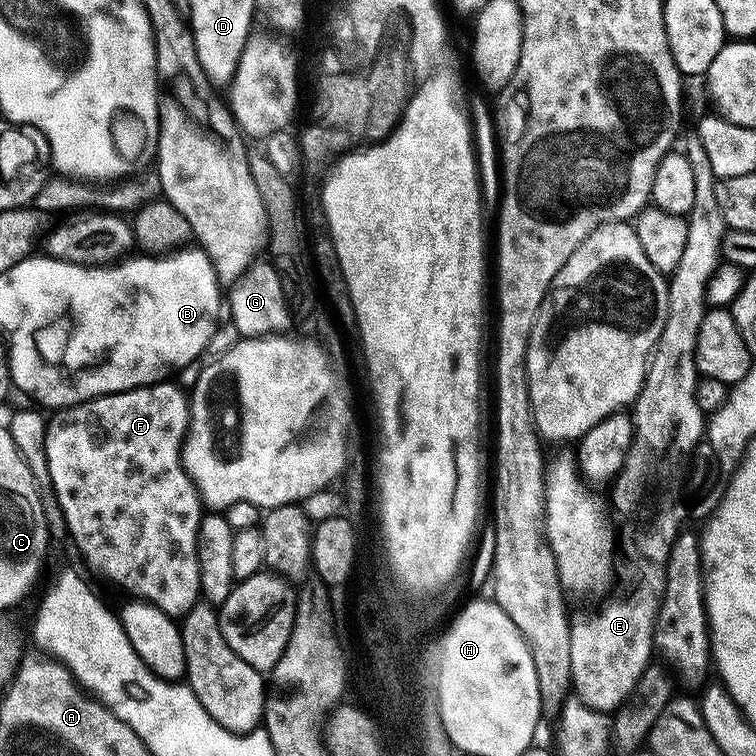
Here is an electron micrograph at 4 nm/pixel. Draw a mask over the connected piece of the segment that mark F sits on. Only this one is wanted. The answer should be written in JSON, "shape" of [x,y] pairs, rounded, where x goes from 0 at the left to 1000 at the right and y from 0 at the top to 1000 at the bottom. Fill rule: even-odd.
{"shape":[[[229,505],[193,508],[183,513],[173,513],[171,519],[148,519],[143,524],[131,524],[95,540],[81,540],[73,546],[74,552],[63,556],[61,569],[61,611],[66,616],[66,638],[74,649],[77,664],[82,669],[82,680],[87,685],[87,696],[94,718],[101,718],[106,735],[127,755],[143,766],[149,767],[159,778],[175,783],[176,790],[193,794],[197,799],[209,802],[222,815],[242,817],[245,812],[266,792],[265,750],[262,749],[262,701],[267,681],[267,663],[259,640],[243,619],[243,579],[249,575],[249,554],[251,553],[251,524]]]}

